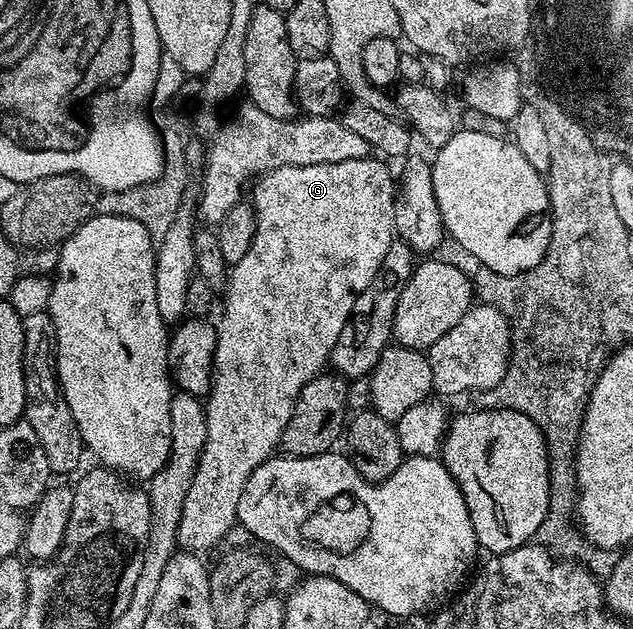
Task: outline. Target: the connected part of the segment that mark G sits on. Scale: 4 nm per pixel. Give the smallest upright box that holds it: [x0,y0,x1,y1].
[177,155,397,555]

